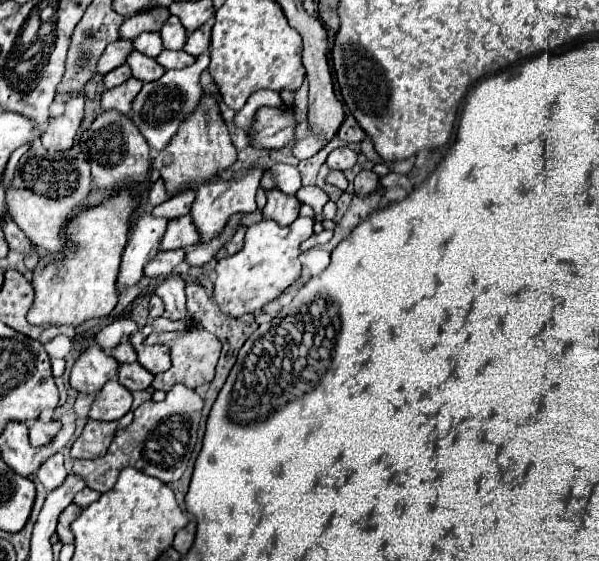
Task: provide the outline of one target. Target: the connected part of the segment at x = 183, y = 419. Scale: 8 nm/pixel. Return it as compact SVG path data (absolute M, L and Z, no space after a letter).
M178 383L168 391L168 397L164 401L142 403L134 411L132 425L126 429L120 429L116 433L116 437L104 457L74 459L70 473L82 477L86 481L86 487L96 489L100 493L106 493L108 489L114 487L114 483L124 467L136 467L138 471L154 475L154 477L162 479L164 483L174 483L182 477L182 473L188 465L188 459L194 451L196 439L198 439L202 407L204 407L204 399L196 391Z

